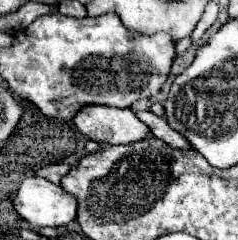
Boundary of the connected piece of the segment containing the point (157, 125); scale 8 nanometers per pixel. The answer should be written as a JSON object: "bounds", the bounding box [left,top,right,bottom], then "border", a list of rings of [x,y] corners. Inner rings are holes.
{"bounds":[137,112,193,152],"border":[[[137,112],[137,118],[141,120],[141,122],[145,122],[147,124],[147,128],[151,130],[151,134],[155,136],[155,138],[159,138],[159,140],[163,140],[165,144],[169,144],[171,148],[175,148],[175,150],[181,150],[181,152],[191,152],[193,148],[191,148],[191,144],[177,132],[177,130],[173,130],[169,124],[167,124],[167,120],[165,118],[161,118],[161,116],[155,116],[153,112]]]}

